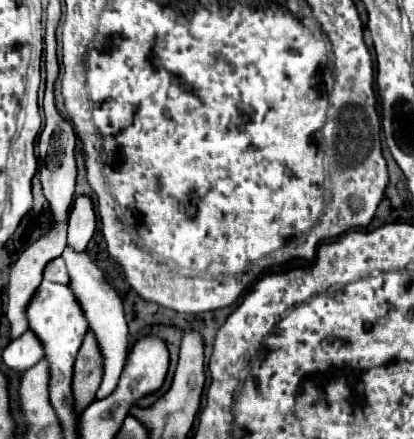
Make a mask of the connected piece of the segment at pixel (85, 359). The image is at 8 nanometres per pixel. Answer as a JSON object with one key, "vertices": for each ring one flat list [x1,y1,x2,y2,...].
{"vertices":[[89,331,79,349,75,371,73,371,73,401,75,401,77,415,81,415,95,401,95,393,99,389,99,381,103,375,101,363,103,359,99,357,97,341]]}

